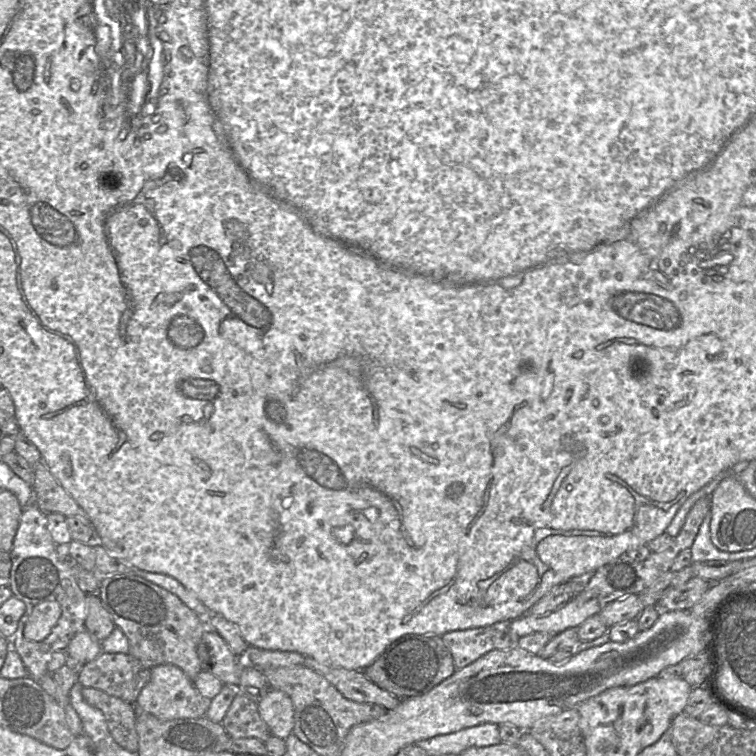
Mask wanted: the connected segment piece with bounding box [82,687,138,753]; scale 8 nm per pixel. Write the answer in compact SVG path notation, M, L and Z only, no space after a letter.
M83 687L82 696L90 706L104 714L109 733L115 742L123 749L136 753L138 735L135 705L94 688Z

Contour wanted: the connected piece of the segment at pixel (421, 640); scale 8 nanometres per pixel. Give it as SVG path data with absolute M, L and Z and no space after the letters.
M403 635L364 669L369 680L400 700L429 692L455 671L452 654L438 635Z

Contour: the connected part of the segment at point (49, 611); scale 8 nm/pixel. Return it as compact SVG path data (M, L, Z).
M44 601L36 605L24 626L27 640L40 642L47 638L61 617L62 609L56 601Z

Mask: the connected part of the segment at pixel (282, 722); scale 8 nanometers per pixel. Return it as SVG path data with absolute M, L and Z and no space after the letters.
M271 688L257 707L271 735L285 739L292 733L295 725L294 706L285 692Z

